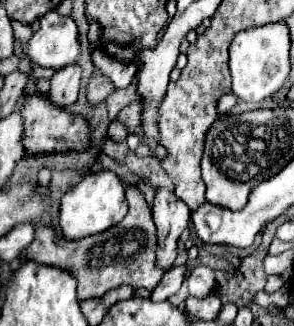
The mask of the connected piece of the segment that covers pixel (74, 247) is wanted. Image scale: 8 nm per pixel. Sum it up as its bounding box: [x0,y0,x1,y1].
[21,185,163,299]

